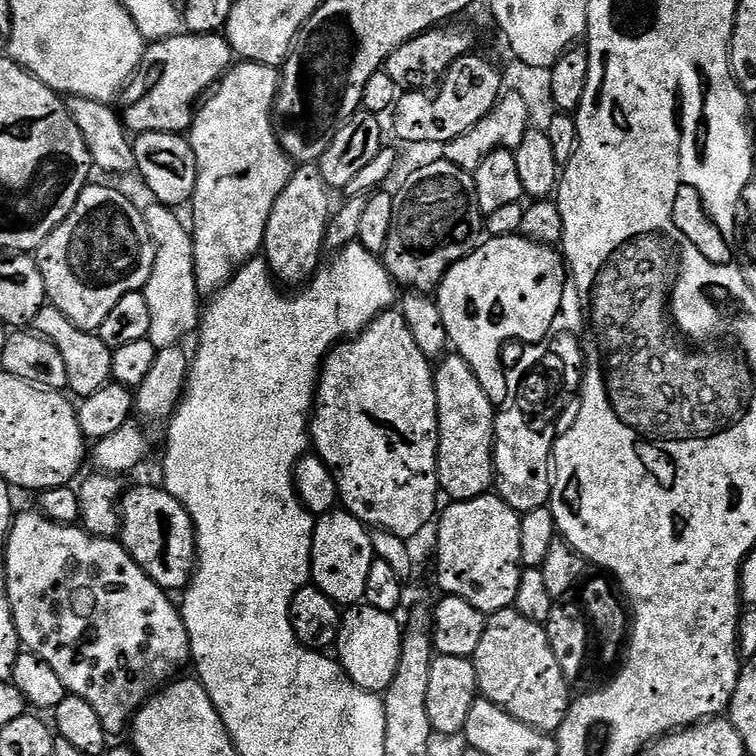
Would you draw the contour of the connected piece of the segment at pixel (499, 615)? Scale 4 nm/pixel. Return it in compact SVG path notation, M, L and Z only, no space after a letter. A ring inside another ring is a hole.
M514 606L493 612L485 619L478 650L474 650L470 659L476 671L476 687L483 699L494 702L514 718L526 722L526 726L536 728L540 732L554 734L560 729L574 696L573 693L568 693L568 679L564 677L562 666L558 666L558 658L550 646L545 625L530 622L530 618L526 618L526 614L522 614Z

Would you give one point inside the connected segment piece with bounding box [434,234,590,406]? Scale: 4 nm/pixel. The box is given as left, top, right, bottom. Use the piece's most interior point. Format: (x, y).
(490, 301)

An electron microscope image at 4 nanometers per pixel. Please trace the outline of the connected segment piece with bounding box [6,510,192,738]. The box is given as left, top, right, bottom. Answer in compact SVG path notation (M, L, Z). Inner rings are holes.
M39 510L24 512L15 517L12 522L12 533L8 536L8 553L6 554L8 567L8 597L14 614L16 629L20 635L20 643L27 651L38 654L42 662L50 662L50 666L62 678L71 695L82 698L98 710L98 718L102 718L102 726L107 730L109 737L116 738L120 731L131 725L135 715L140 711L149 698L156 695L177 675L176 671L185 663L189 663L192 651L190 638L184 625L184 618L179 607L172 605L173 597L165 589L160 588L134 562L134 558L125 550L119 539L106 536L92 536L76 524L58 524Z

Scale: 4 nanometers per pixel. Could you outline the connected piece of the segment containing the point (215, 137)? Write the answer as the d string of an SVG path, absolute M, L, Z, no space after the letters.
M233 63L220 77L211 95L199 105L192 121L190 143L196 159L196 185L190 201L190 231L196 263L196 285L201 297L215 296L236 275L237 268L248 263L263 249L270 210L274 210L278 194L286 190L286 182L290 182L292 177L294 164L280 144L274 123L280 73L280 68L271 68L265 64Z

